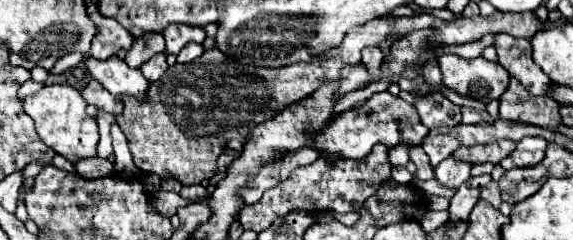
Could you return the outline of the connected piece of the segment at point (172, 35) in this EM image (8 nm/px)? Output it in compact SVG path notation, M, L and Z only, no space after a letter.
M168 26L162 36L166 38L166 54L178 54L186 44L198 42L202 44L206 38L204 28L192 28L192 26Z

